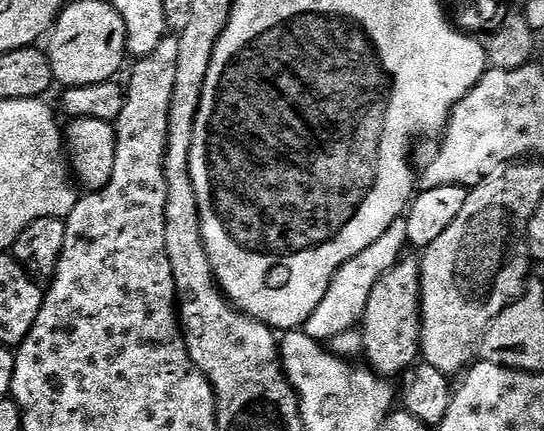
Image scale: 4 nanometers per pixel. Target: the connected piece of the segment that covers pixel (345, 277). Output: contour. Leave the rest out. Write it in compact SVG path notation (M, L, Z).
M404 218L395 220L379 237L379 241L371 241L363 253L351 257L335 273L323 301L311 313L311 317L303 325L305 334L318 341L327 341L329 352L342 357L360 356L363 352L363 337L357 326L361 322L363 313L367 309L367 297L371 297L371 289L375 289L375 281L396 265L407 251L407 225Z

